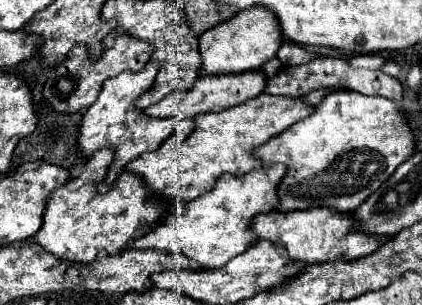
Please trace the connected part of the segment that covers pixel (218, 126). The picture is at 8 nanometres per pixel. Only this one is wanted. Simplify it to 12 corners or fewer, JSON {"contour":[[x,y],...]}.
{"contour":[[257,98],[195,116],[127,170],[163,198],[195,200],[303,120],[305,98]]}

